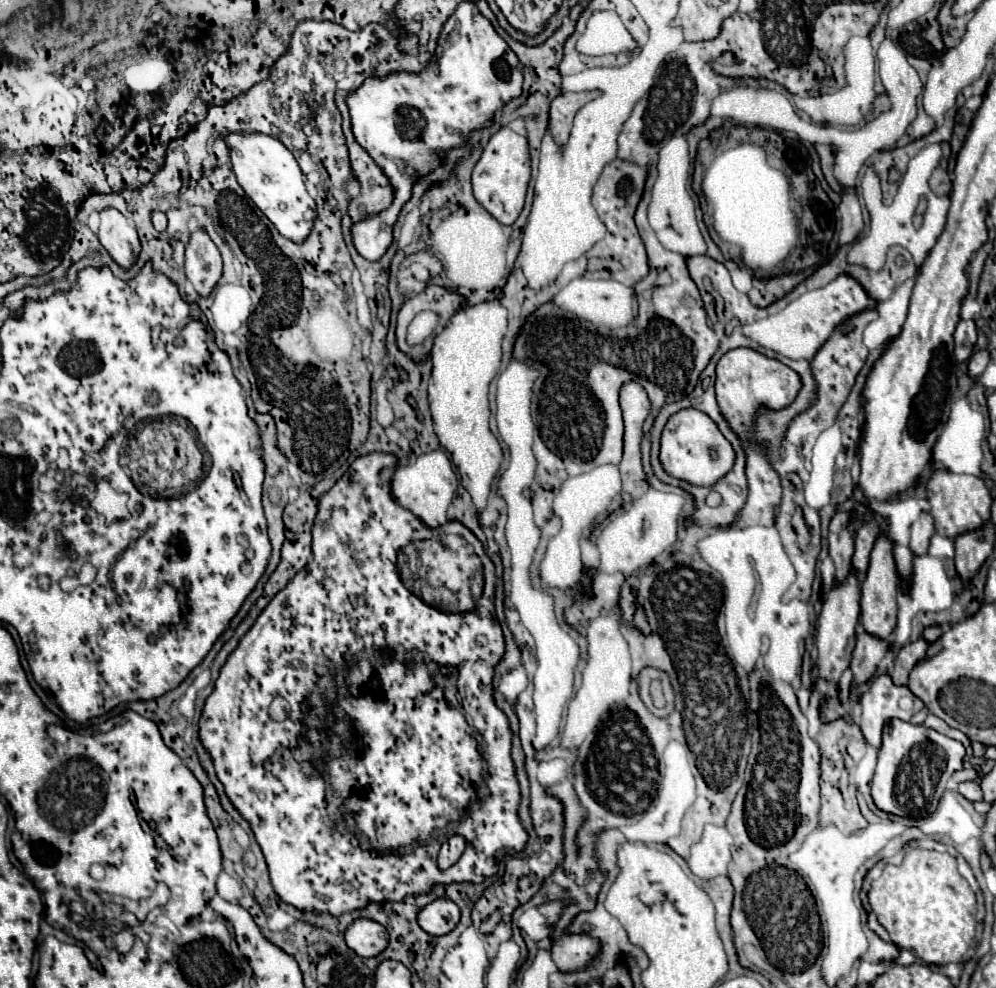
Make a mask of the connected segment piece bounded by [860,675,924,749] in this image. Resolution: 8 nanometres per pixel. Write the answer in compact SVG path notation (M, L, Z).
M878 675L876 679L872 679L870 689L862 695L860 729L866 741L878 749L886 721L894 717L910 721L910 717L922 707L924 701L920 697L914 697L908 687L894 685L890 675Z

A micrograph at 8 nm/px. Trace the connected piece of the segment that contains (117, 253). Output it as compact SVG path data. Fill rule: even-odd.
M114 207L100 211L98 239L112 255L112 259L124 269L128 269L140 253L140 241L134 225L130 225L130 221L122 217L122 213L118 213Z

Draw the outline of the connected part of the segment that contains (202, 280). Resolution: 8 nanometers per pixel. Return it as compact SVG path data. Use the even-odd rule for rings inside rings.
M200 229L192 231L186 245L186 277L200 295L210 295L222 275L222 257L210 235Z

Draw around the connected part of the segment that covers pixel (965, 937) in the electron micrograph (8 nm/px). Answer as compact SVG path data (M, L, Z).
M908 849L904 853L904 861L900 865L884 865L882 875L872 881L872 887L868 891L868 901L872 907L872 913L878 917L880 925L890 933L892 943L896 945L924 945L924 951L928 953L928 959L922 959L926 963L944 965L958 961L962 963L964 953L968 951L974 935L976 935L976 895L968 887L966 879L958 873L956 859L950 853L938 853L930 849Z

